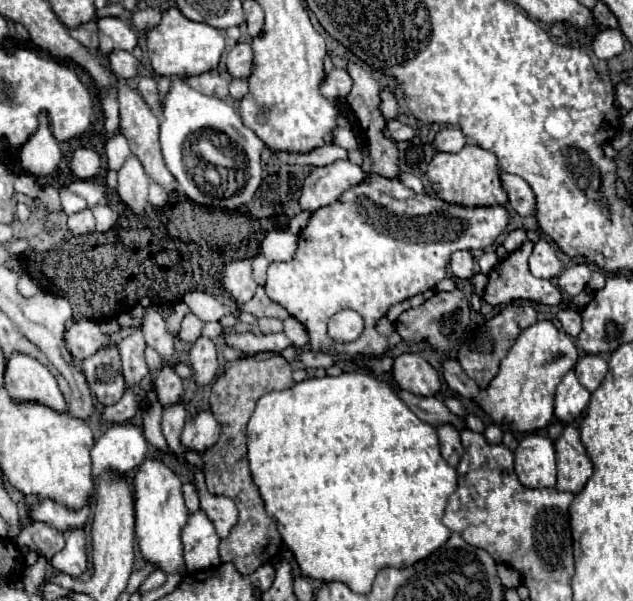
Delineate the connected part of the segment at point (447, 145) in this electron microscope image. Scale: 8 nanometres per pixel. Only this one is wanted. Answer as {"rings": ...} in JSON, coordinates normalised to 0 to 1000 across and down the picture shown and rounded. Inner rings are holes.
{"rings":[[[714,210],[714,213],[695,216],[686,226],[682,246],[692,253],[727,253],[733,240],[736,240],[736,226],[730,223],[730,216],[724,210]]]}

